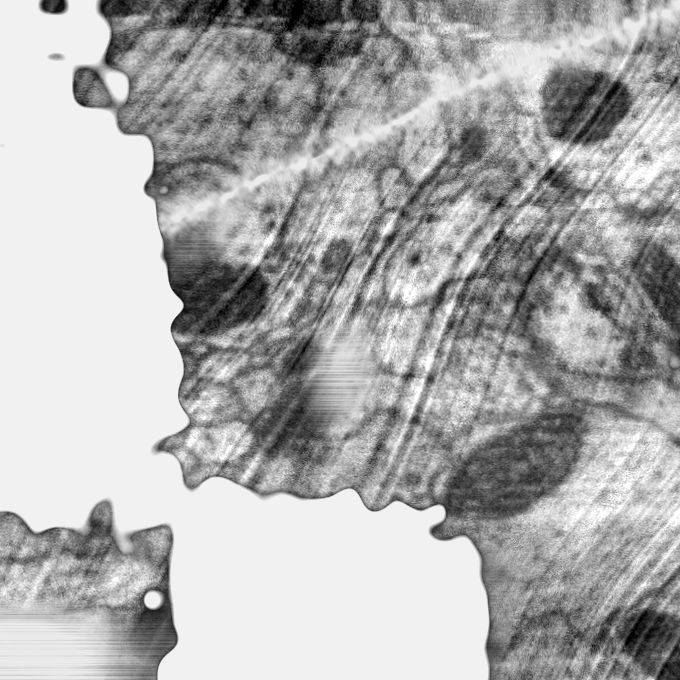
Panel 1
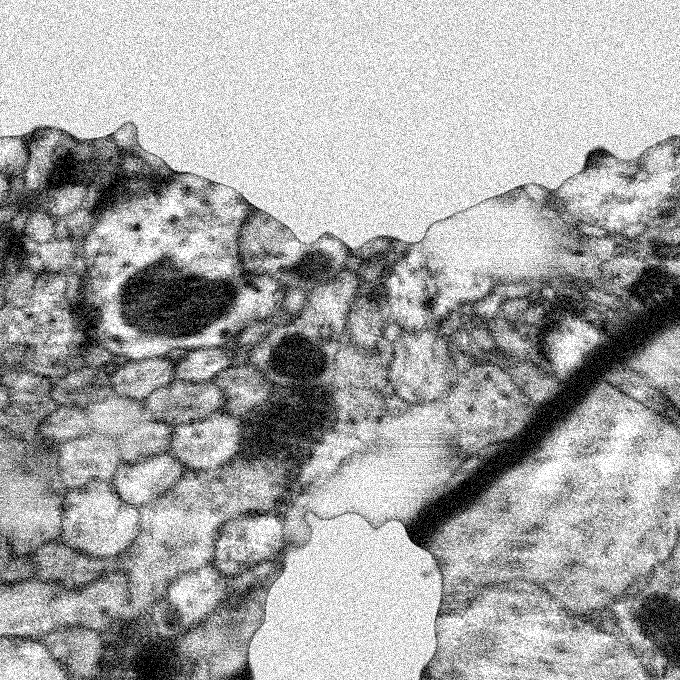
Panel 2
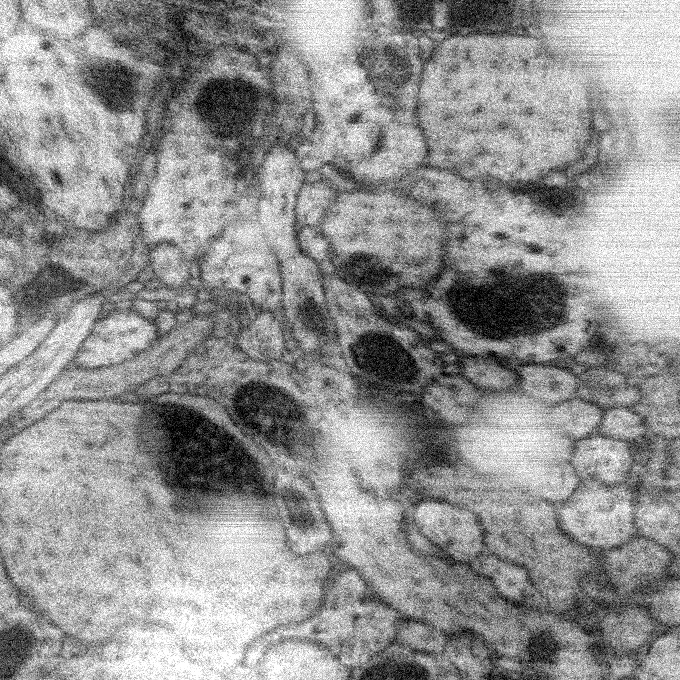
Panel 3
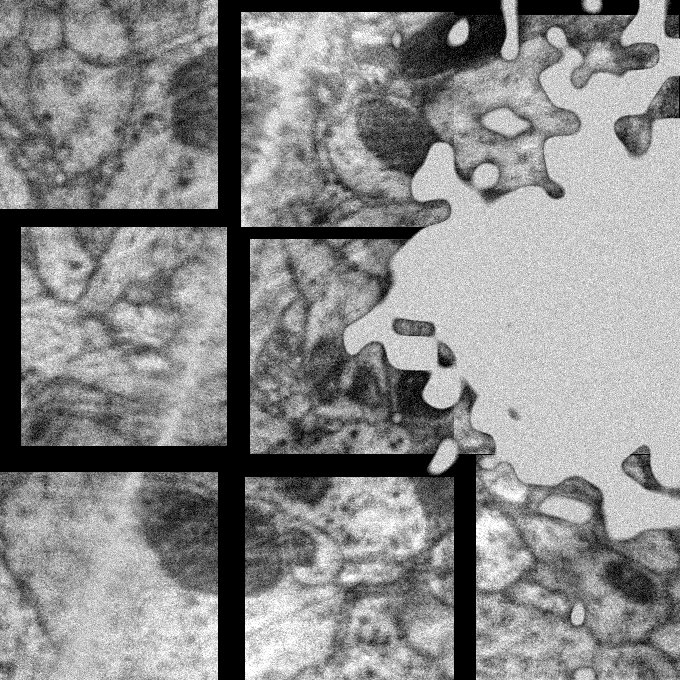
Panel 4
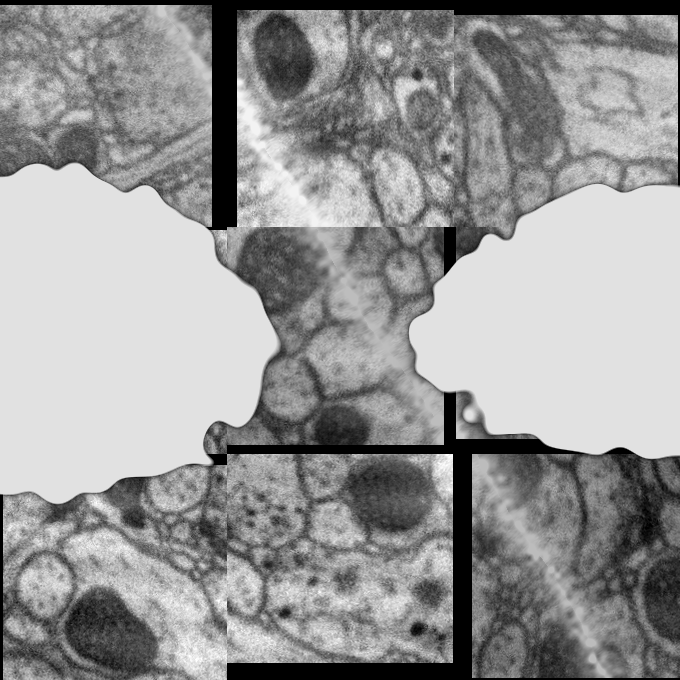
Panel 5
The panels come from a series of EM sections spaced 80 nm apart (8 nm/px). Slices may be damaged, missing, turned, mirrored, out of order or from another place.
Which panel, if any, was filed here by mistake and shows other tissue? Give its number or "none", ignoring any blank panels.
5

